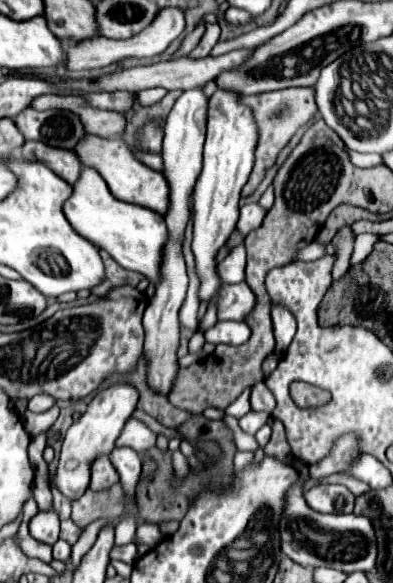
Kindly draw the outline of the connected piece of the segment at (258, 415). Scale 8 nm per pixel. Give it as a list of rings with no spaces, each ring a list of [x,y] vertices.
[[[253,410],[249,414],[245,414],[243,418],[239,418],[239,426],[247,434],[255,434],[267,422],[269,422],[269,414],[267,412],[253,412]]]

